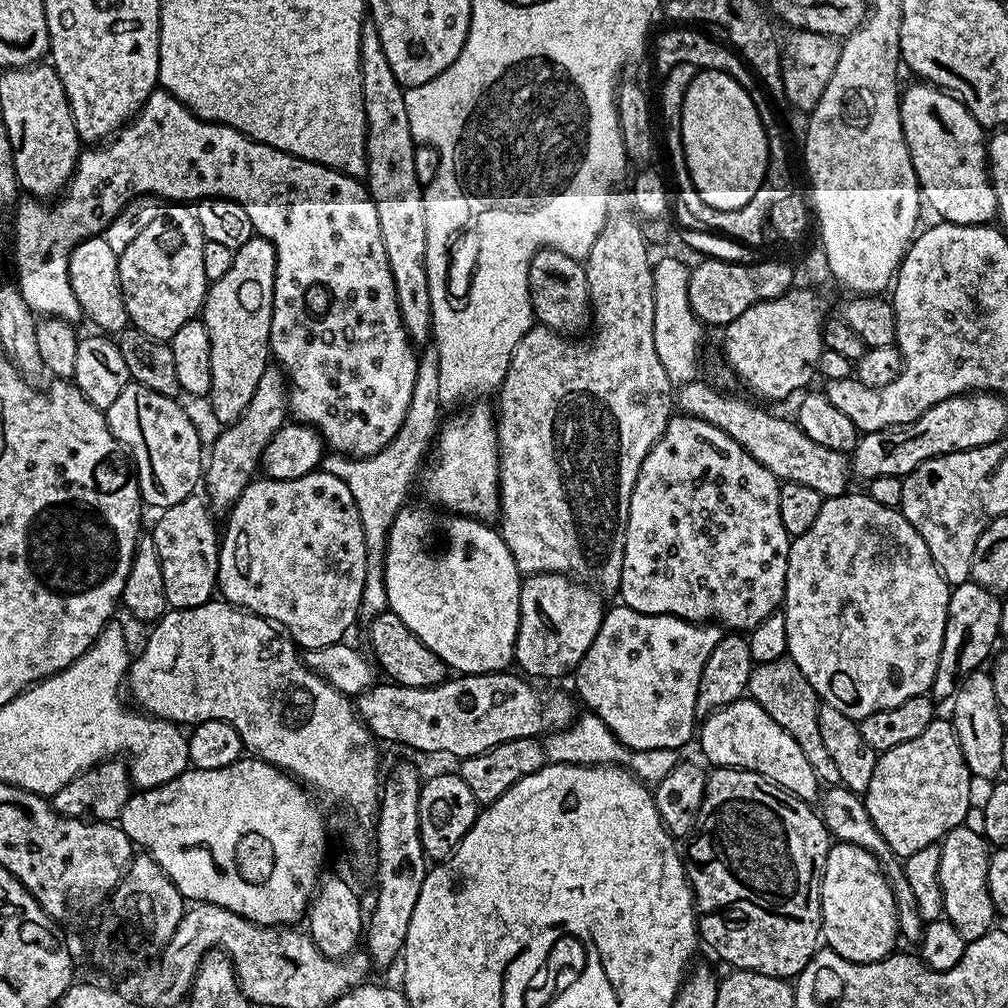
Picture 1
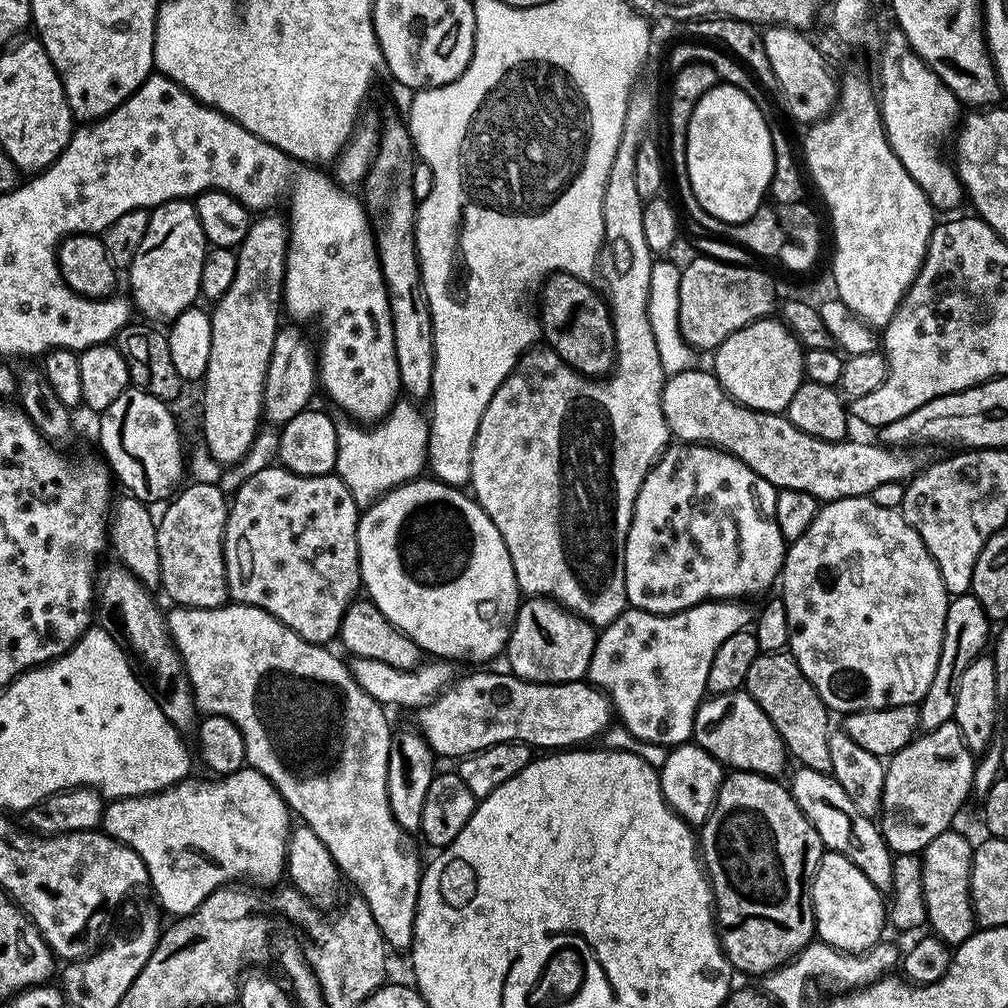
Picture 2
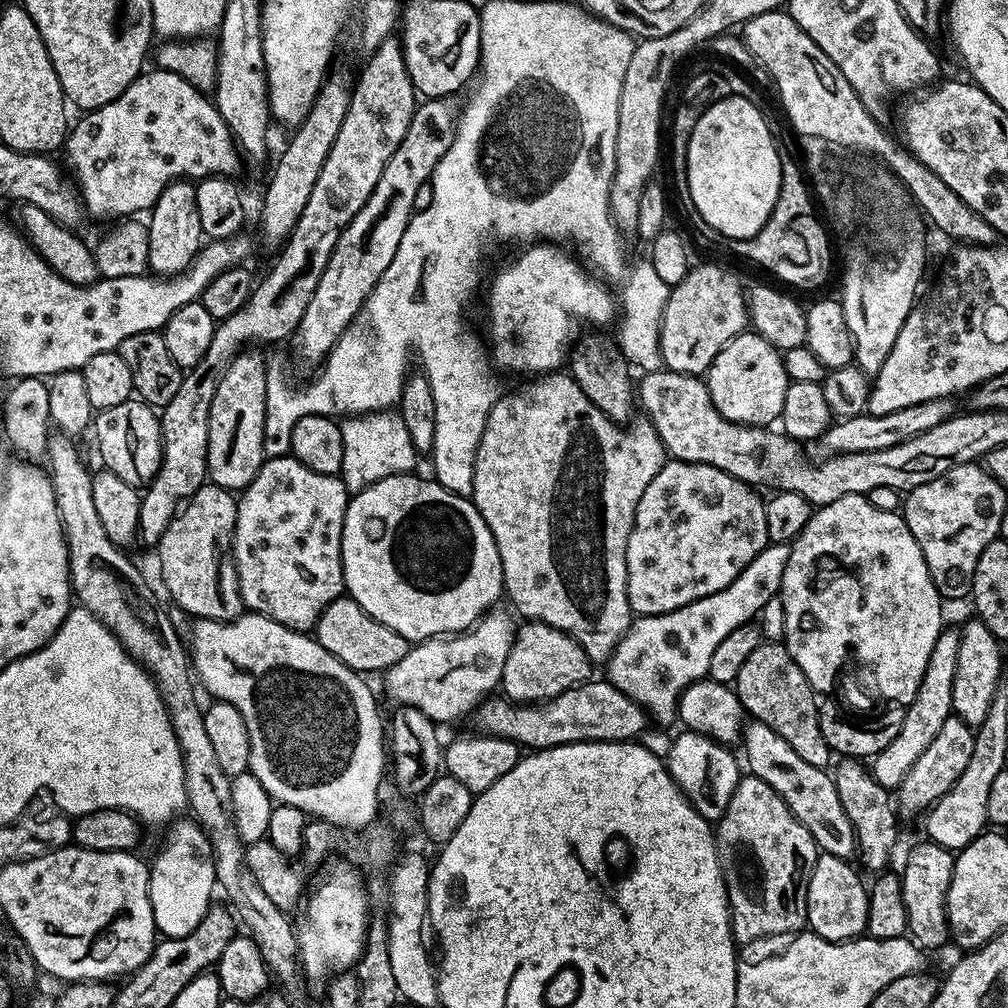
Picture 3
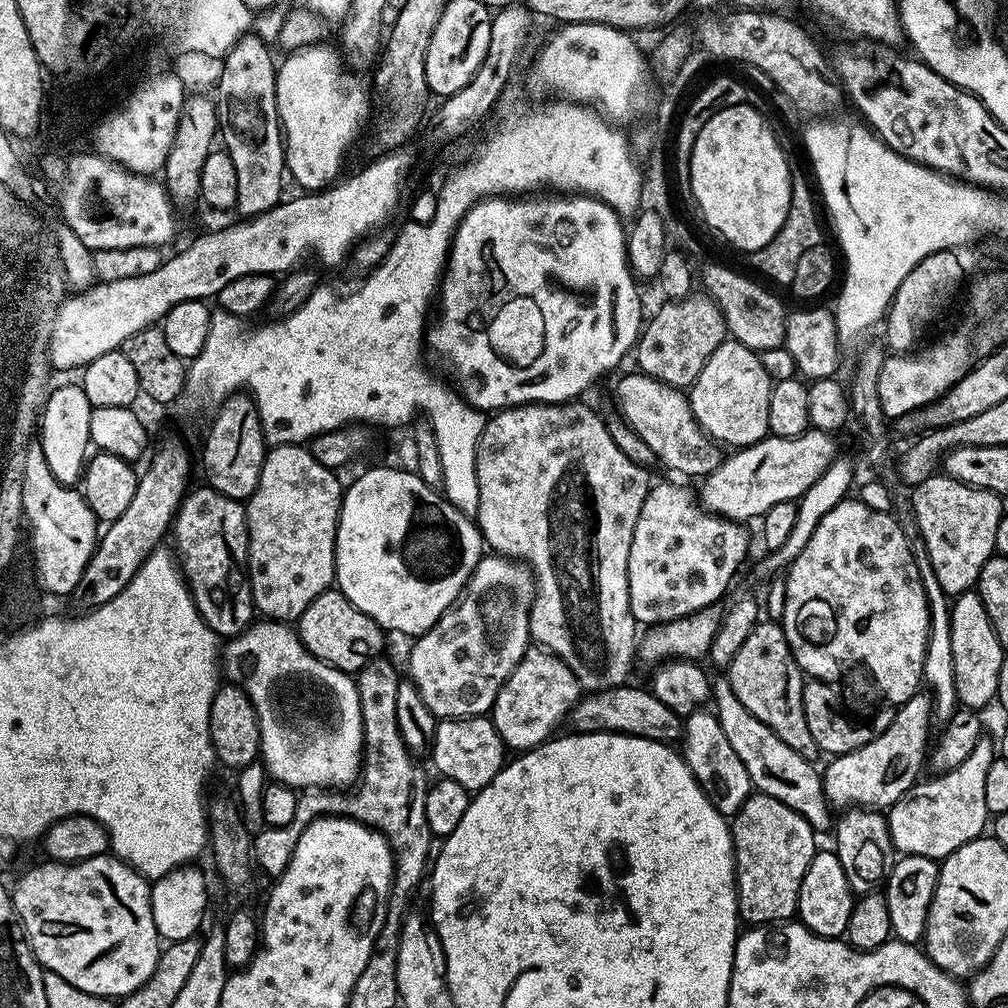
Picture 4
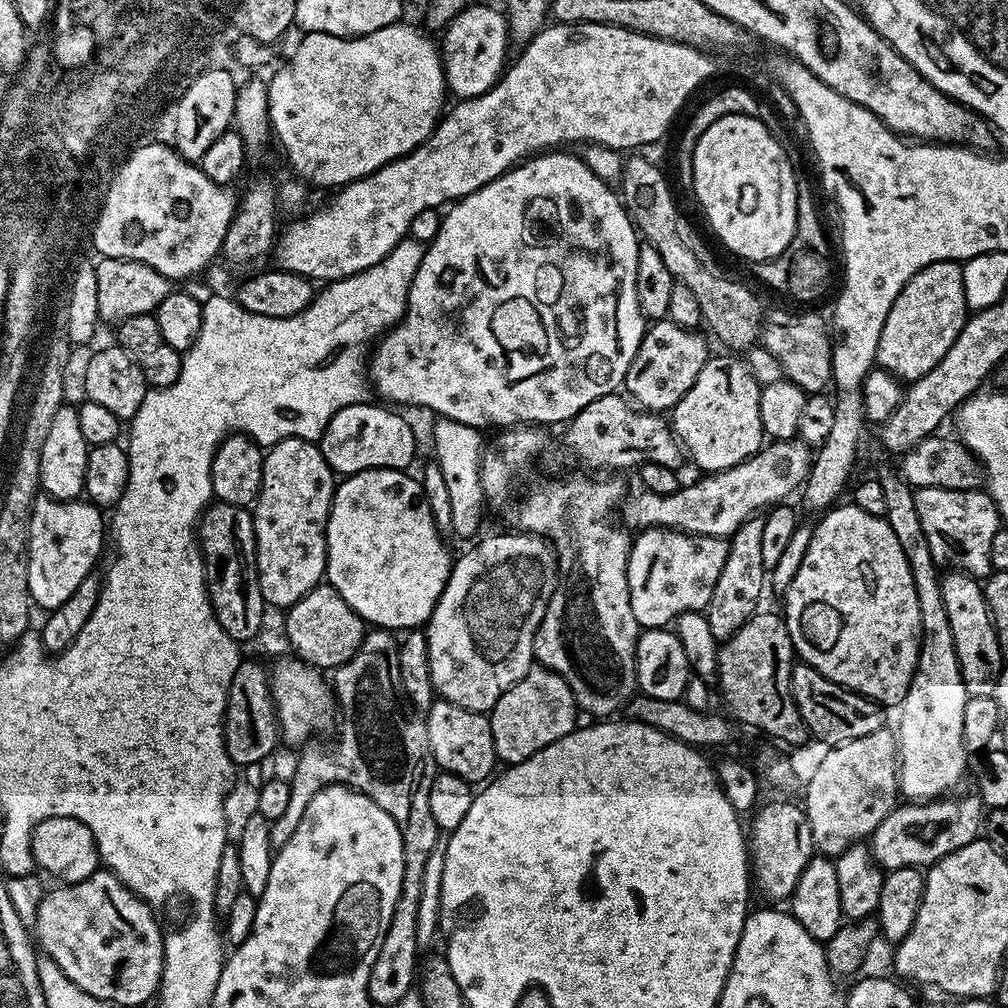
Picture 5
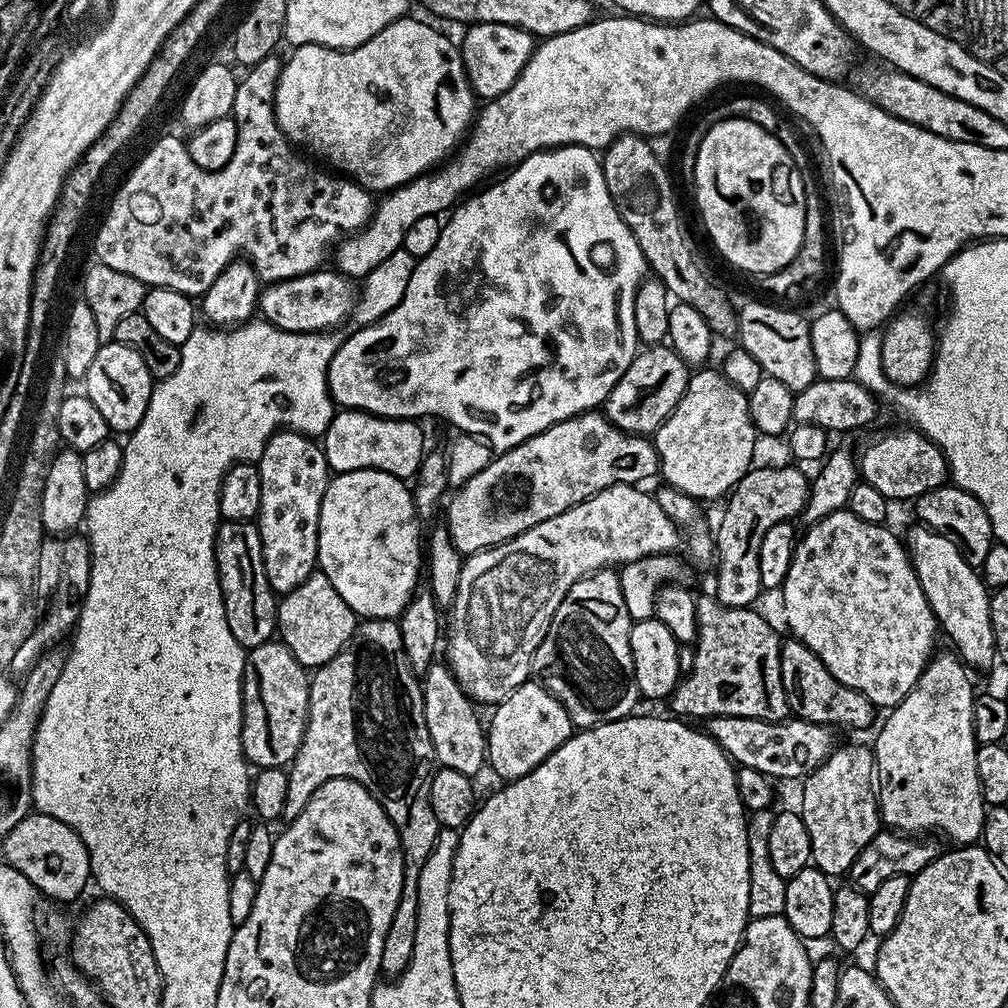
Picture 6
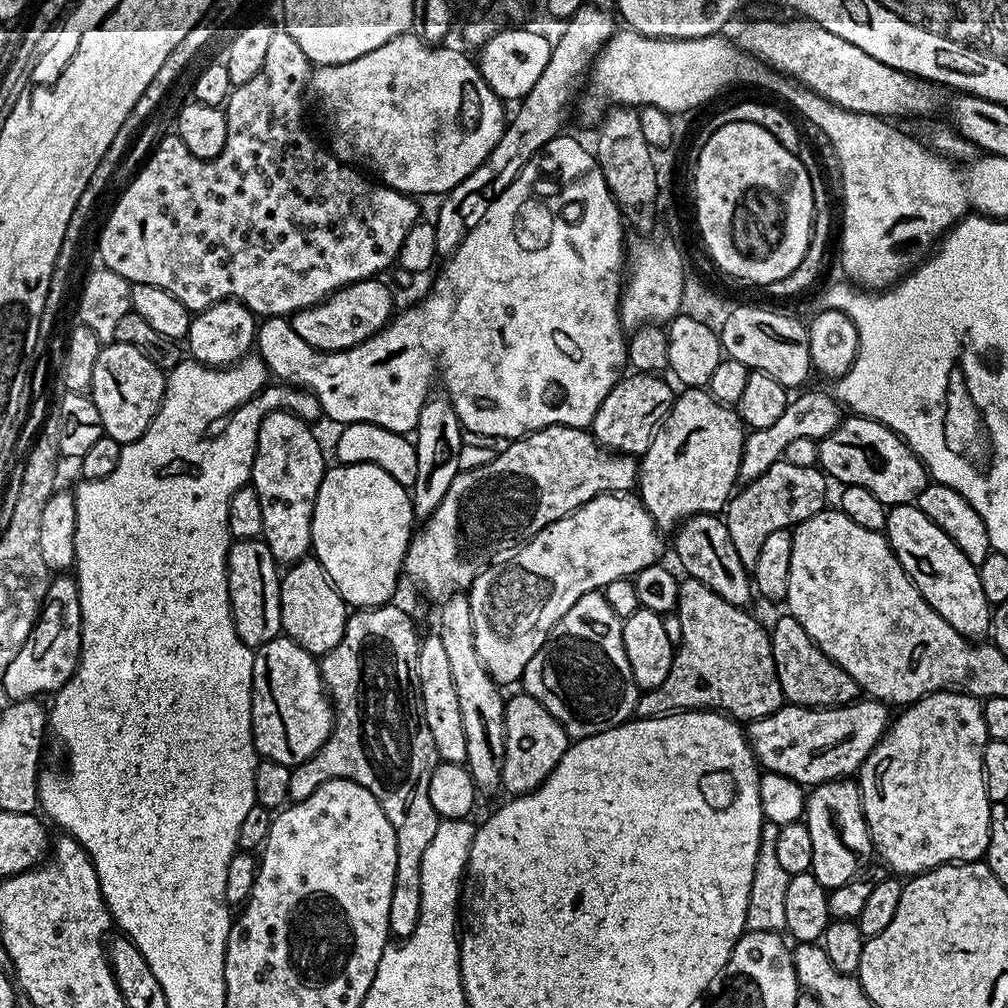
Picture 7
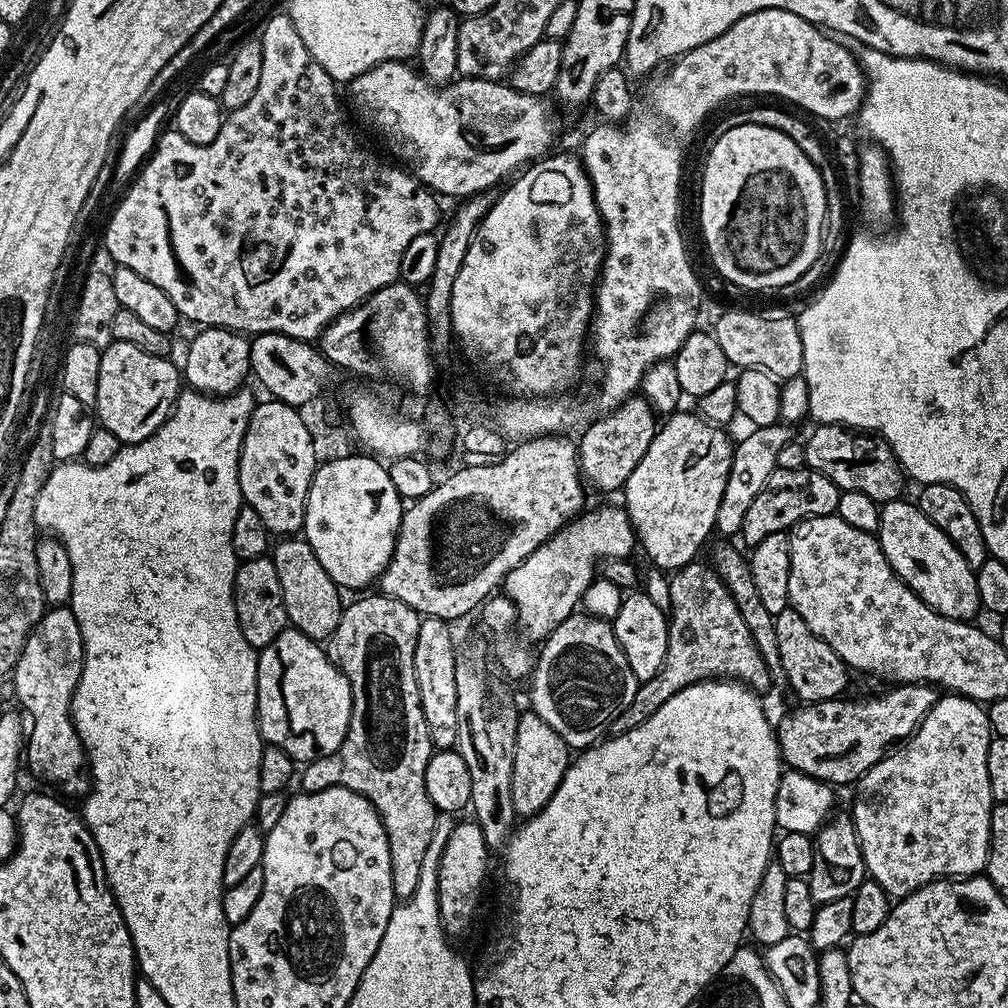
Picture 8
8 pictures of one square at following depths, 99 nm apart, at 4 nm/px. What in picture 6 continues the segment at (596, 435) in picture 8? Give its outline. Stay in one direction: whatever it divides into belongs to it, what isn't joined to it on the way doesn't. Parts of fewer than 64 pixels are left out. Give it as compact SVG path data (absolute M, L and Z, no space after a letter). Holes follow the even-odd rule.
M648 346L637 351L626 374L618 378L614 390L610 390L602 411L616 428L634 436L651 437L664 425L664 419L678 406L688 385L689 365L678 358L670 346Z

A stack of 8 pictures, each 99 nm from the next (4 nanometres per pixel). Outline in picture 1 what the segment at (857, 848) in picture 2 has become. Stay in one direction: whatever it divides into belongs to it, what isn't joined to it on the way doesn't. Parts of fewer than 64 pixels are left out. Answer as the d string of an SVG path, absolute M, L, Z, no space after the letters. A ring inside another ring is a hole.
M834 786L825 791L823 800L824 806L821 806L820 810L829 831L841 843L854 844L859 848L866 849L879 862L894 894L896 915L899 918L899 935L903 941L905 939L912 943L912 946L919 945L926 921L918 912L918 902L915 901L914 890L911 889L910 882L906 879L901 859L893 854L890 846L886 845L886 840L878 833L877 827L874 826L873 820L864 806L863 799L843 786Z

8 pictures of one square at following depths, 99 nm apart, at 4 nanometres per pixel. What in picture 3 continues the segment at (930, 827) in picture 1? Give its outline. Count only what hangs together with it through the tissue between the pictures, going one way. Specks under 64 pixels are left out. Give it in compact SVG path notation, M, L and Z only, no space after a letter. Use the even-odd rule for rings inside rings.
M953 714L946 718L944 728L934 742L926 750L922 750L922 758L910 766L910 774L902 778L899 788L894 792L894 803L901 821L912 820L932 807L958 782L962 770L966 770L966 762L970 762L970 754L974 754L974 732L959 716Z

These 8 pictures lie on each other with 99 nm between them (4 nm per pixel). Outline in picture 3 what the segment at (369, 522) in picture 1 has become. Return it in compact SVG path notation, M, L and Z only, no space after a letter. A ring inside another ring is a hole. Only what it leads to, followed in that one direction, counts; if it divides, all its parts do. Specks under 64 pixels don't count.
M399 411L366 412L339 421L342 434L342 466L339 475L349 493L355 494L382 478L402 476L413 471L418 459L414 442L406 431Z

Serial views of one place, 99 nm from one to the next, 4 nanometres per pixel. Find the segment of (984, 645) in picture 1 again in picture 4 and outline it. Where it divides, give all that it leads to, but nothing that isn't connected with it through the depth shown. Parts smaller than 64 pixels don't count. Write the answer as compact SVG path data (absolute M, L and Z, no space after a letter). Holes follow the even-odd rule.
M928 694L911 696L896 708L896 717L874 742L858 746L846 754L829 759L828 769L822 772L824 796L833 809L847 810L853 806L887 810L897 804L921 779L924 750L929 749L928 727L934 724L932 698Z

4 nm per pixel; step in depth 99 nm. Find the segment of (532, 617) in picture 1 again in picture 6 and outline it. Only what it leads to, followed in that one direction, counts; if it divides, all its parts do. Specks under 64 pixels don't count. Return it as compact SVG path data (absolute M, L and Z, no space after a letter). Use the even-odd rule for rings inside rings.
M528 679L522 686L518 686L505 698L501 704L495 705L491 709L492 724L487 725L486 735L488 737L488 759L487 767L492 768L496 776L501 776L501 781L511 782L530 774L534 766L538 766L562 742L566 742L572 737L574 725L570 714L546 690L543 684L535 679Z

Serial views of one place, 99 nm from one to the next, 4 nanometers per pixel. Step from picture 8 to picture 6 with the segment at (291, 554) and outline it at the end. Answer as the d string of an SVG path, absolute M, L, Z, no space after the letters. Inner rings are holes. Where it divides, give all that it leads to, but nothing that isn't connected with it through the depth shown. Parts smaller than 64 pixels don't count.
M319 570L312 572L302 586L283 593L278 600L276 626L279 639L306 670L321 668L347 648L352 643L357 623L356 611L342 602L342 594L330 586L330 578Z

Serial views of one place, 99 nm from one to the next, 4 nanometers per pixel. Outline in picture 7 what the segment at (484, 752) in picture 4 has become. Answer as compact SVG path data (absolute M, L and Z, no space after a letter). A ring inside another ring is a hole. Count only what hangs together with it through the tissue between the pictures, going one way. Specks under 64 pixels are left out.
M438 634L424 636L420 642L420 655L416 658L416 677L420 683L420 700L424 704L426 726L430 726L430 735L434 738L437 757L446 764L464 764L466 756L466 729L462 726L462 710L458 710L458 690L454 690L454 674L450 674L450 662L446 658L446 649Z

